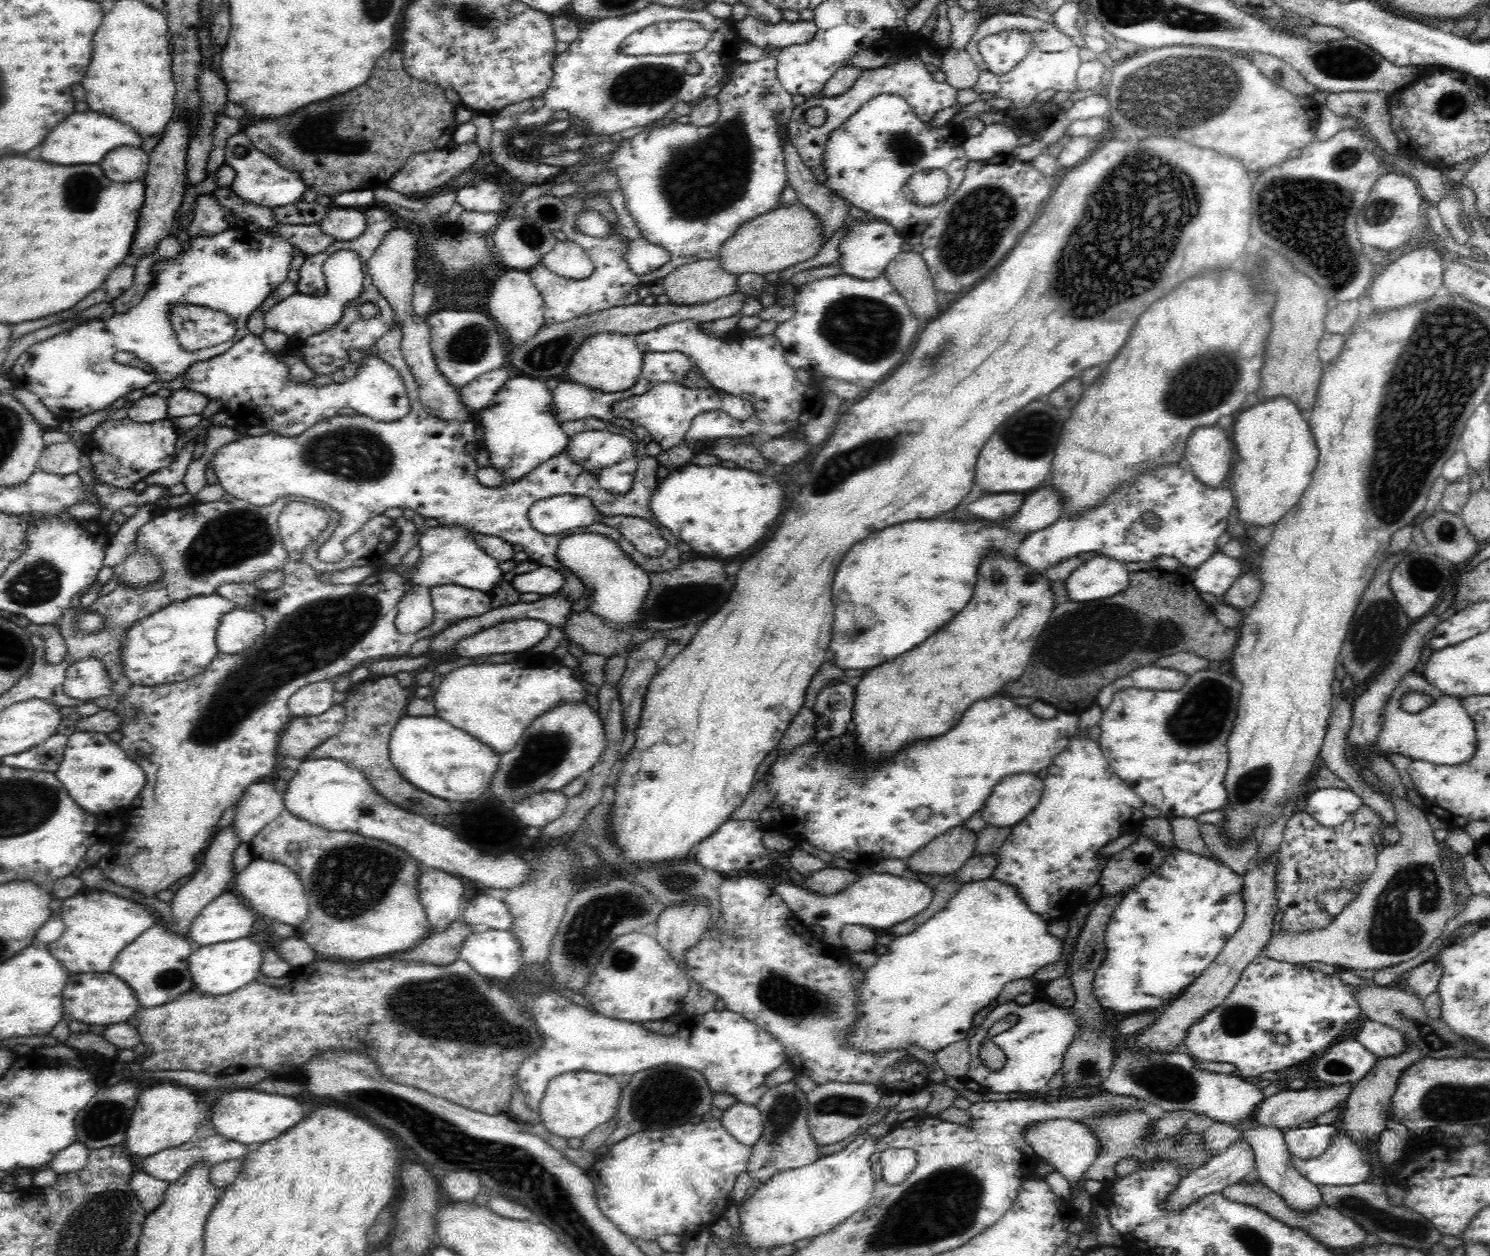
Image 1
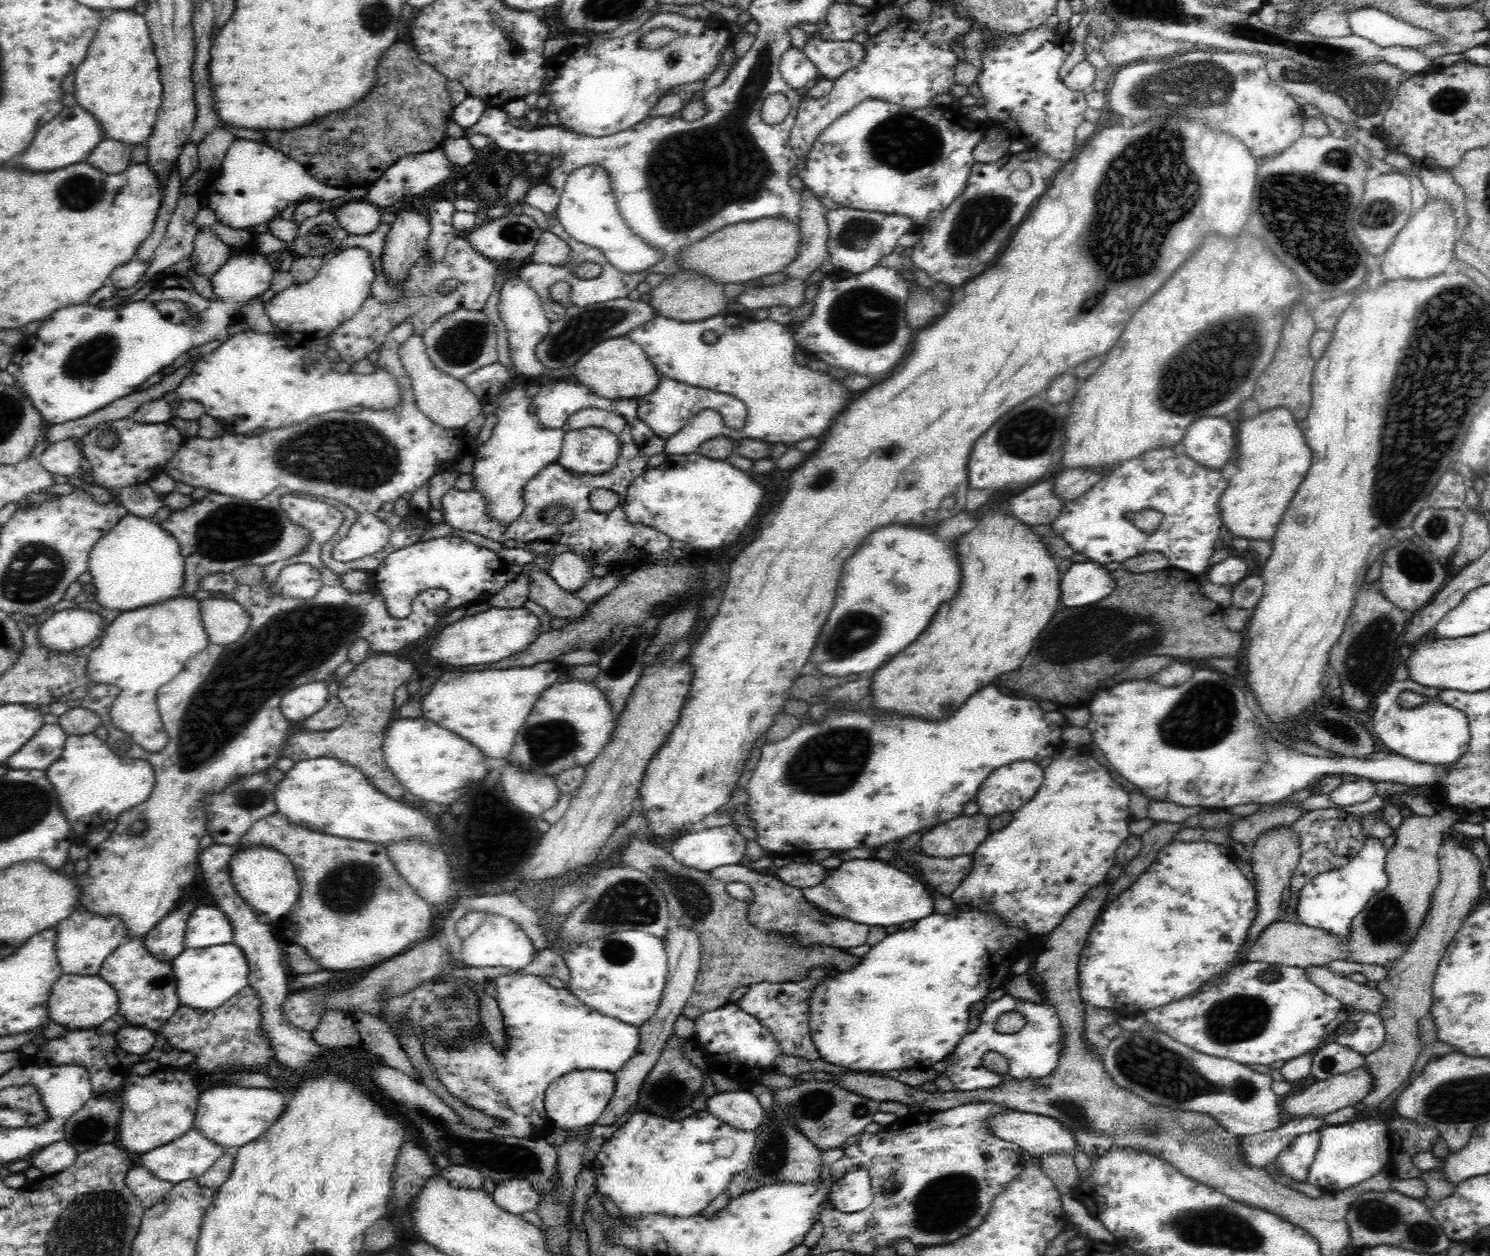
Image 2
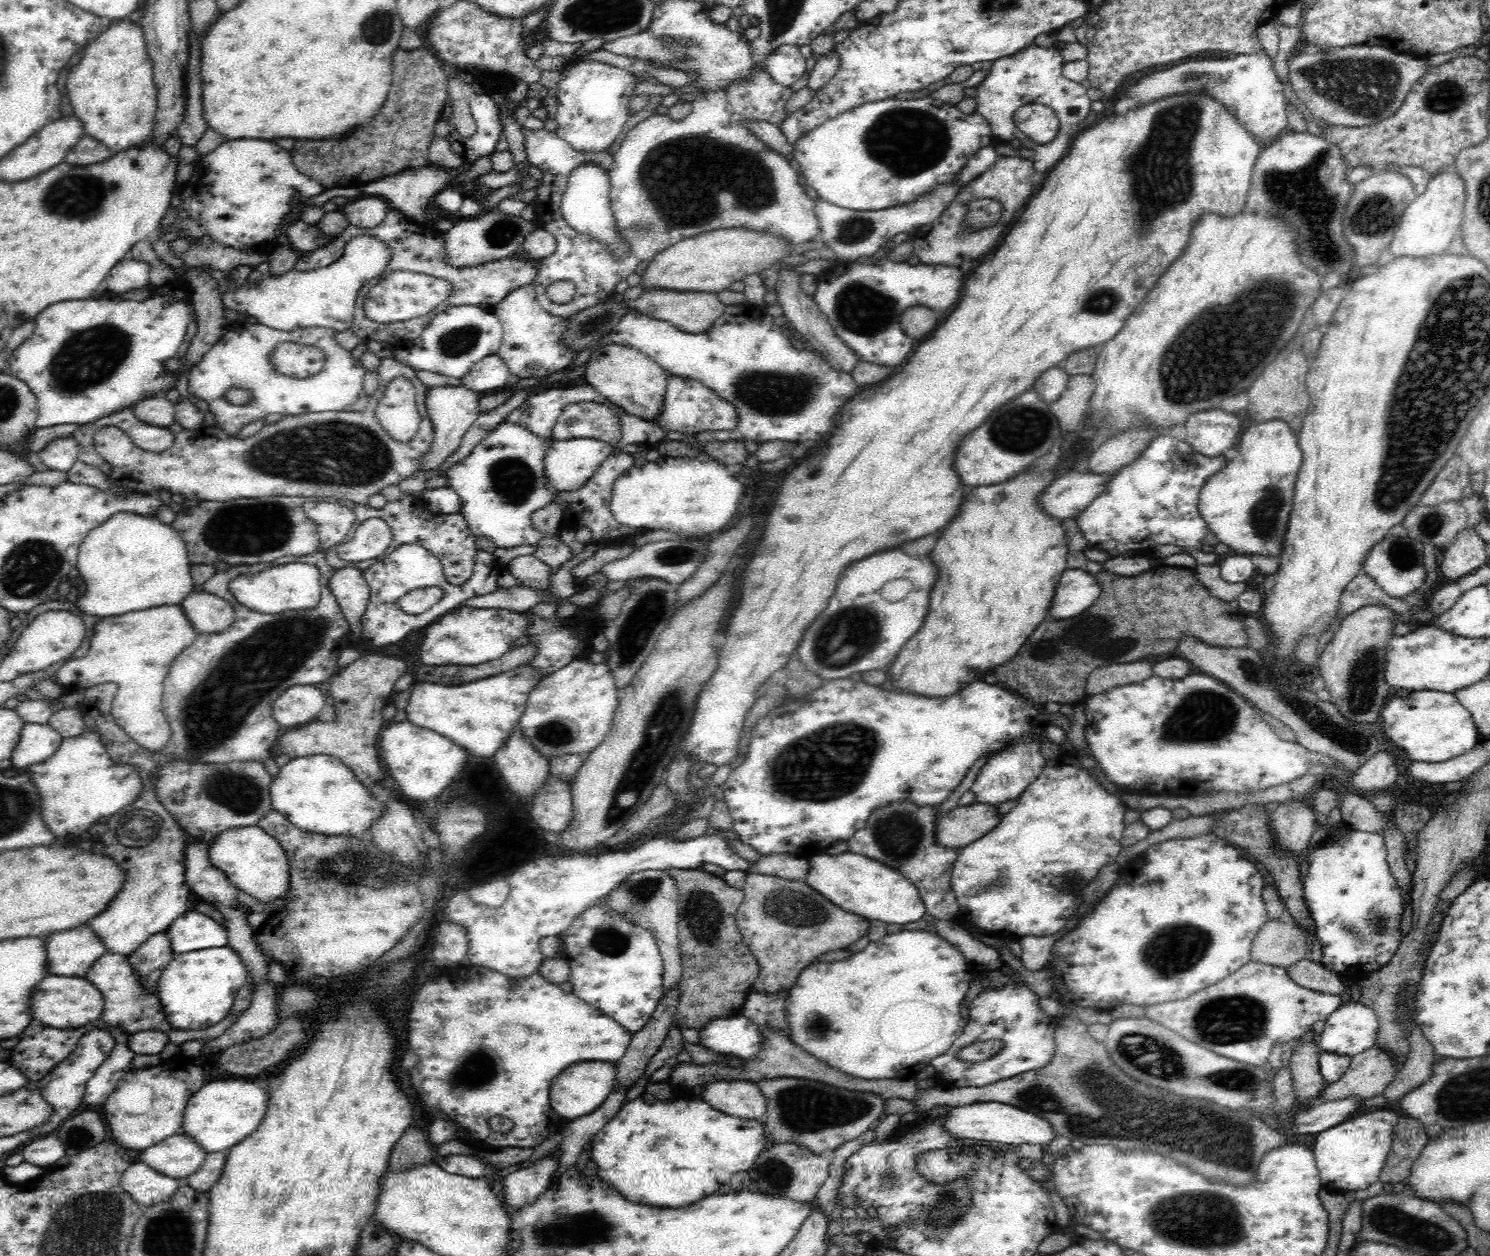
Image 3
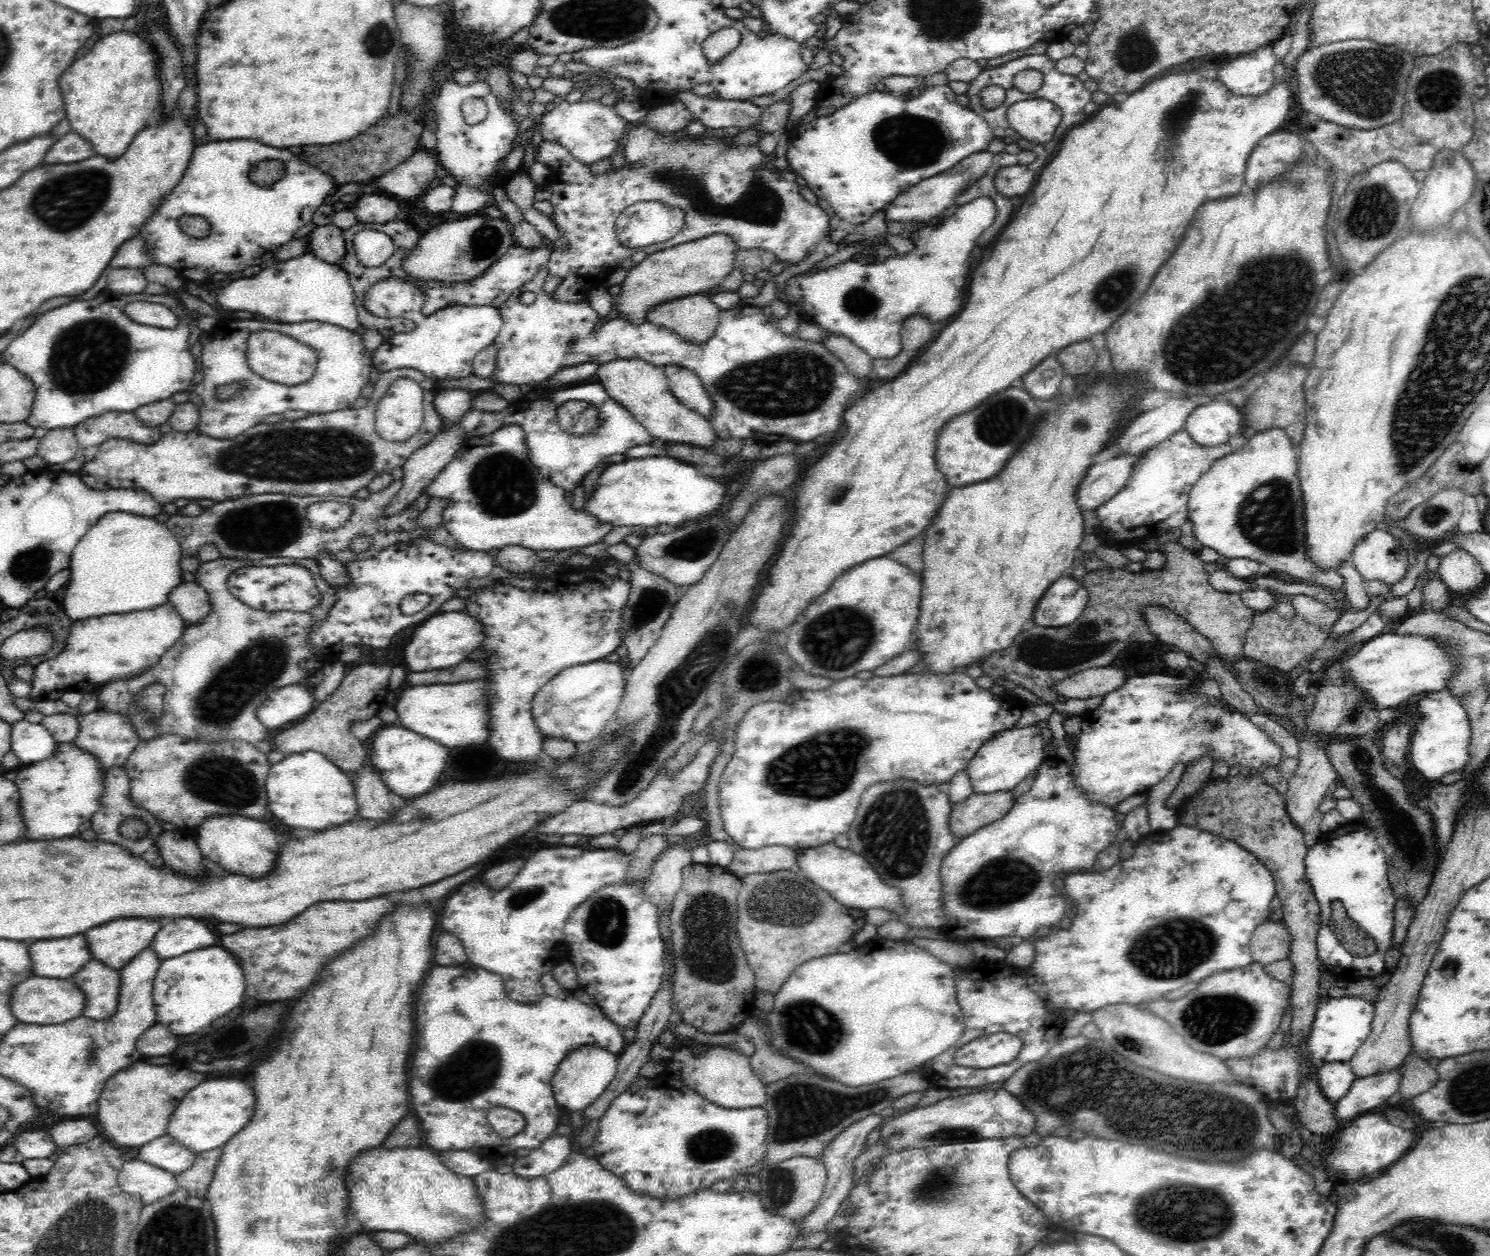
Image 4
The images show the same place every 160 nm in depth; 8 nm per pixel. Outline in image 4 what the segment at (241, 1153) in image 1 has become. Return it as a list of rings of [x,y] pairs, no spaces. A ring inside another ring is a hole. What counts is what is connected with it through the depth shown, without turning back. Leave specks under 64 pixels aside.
[[[159,1136],[140,1148],[140,1160],[163,1168],[174,1175],[182,1174],[196,1162],[197,1153],[182,1146],[172,1136]]]

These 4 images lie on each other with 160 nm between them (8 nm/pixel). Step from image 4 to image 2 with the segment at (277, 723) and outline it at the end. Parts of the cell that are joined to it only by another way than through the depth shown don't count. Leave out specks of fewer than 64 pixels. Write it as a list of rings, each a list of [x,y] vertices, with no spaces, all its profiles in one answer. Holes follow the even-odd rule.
[[[314,680],[285,694],[280,708],[288,720],[300,722],[322,710],[329,699],[328,681]]]

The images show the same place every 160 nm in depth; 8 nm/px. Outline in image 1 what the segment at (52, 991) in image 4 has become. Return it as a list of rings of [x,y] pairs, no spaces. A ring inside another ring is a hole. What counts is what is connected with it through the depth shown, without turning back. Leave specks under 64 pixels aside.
[[[111,971],[70,974],[64,988],[64,1015],[91,1025],[126,1023],[139,1011],[134,991]]]

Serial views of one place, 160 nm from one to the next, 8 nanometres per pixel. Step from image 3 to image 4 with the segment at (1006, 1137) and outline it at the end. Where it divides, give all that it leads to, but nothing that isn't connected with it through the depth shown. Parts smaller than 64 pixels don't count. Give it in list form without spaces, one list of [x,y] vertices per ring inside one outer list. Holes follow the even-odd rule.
[[[987,1088],[956,1098],[946,1098],[896,1118],[889,1117],[881,1139],[888,1148],[920,1148],[937,1144],[976,1142],[977,1140],[1028,1136],[1035,1132],[1035,1116],[1012,1093],[1002,1088]]]

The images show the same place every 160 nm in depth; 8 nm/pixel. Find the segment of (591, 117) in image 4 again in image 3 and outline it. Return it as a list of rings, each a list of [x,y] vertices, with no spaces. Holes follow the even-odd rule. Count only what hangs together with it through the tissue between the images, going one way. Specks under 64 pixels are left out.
[[[591,60],[567,61],[562,70],[562,78],[556,84],[556,122],[558,124],[555,133],[569,142],[578,152],[596,152],[602,148],[609,148],[610,144],[620,136],[624,123],[630,115],[630,104],[635,94],[636,86],[644,82],[640,76],[620,69],[619,67]]]

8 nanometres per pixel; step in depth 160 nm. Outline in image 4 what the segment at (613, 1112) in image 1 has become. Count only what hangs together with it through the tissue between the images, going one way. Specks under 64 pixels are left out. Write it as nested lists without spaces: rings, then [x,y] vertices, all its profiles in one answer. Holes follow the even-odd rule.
[[[584,1045],[564,1057],[552,1077],[552,1092],[558,1106],[567,1114],[590,1106],[611,1083],[618,1069],[618,1056],[602,1048]]]

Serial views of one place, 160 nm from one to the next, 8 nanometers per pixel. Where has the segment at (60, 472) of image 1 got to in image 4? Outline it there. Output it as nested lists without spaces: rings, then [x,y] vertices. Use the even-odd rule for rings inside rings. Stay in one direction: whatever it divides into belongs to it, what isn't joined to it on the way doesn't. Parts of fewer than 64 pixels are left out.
[[[73,429],[44,431],[38,445],[38,454],[47,466],[64,465],[75,459],[77,440]]]

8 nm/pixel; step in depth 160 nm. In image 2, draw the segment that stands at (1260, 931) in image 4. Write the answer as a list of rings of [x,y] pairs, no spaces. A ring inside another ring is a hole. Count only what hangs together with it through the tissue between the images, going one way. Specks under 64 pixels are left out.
[[[1442,807],[1435,815],[1424,816],[1412,813],[1402,808],[1404,816],[1400,826],[1394,834],[1394,844],[1387,848],[1384,858],[1384,871],[1388,875],[1388,884],[1378,890],[1370,900],[1363,906],[1363,909],[1352,918],[1350,929],[1346,937],[1338,939],[1336,934],[1330,934],[1322,929],[1313,928],[1300,922],[1286,922],[1278,920],[1268,925],[1262,936],[1254,942],[1254,946],[1248,949],[1247,961],[1255,961],[1269,964],[1280,964],[1298,968],[1326,967],[1334,960],[1356,962],[1357,964],[1374,964],[1386,966],[1394,960],[1400,960],[1410,944],[1416,940],[1424,919],[1431,907],[1433,892],[1440,882],[1438,851],[1452,824],[1462,820],[1462,809]]]

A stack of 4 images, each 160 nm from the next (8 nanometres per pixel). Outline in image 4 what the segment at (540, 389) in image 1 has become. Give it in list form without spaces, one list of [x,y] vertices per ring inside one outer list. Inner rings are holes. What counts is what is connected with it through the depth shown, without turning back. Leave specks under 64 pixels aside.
[[[518,425],[499,428],[475,440],[468,439],[460,453],[432,480],[427,492],[429,496],[451,500],[448,510],[444,512],[445,529],[456,542],[471,551],[488,552],[507,546],[519,546],[533,551],[582,548],[600,542],[600,538],[612,530],[612,525],[600,523],[585,510],[573,510],[570,502],[565,499],[566,491],[540,475],[540,471],[529,460],[525,434]]]

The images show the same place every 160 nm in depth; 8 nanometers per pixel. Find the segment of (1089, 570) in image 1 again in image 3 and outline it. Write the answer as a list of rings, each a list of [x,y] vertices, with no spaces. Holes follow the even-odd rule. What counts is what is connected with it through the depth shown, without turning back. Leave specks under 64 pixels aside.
[[[1085,567],[1066,569],[1050,605],[1052,618],[1072,618],[1088,610],[1101,595],[1102,587]]]

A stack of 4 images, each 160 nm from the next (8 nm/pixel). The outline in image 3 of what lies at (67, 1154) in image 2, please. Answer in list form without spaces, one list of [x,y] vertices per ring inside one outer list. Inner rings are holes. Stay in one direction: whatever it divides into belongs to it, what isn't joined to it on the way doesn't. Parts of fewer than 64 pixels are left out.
[[[56,1134],[36,1138],[20,1152],[24,1155],[26,1162],[40,1166],[42,1169],[46,1168],[47,1171],[56,1168],[58,1160],[66,1155],[65,1148]]]

